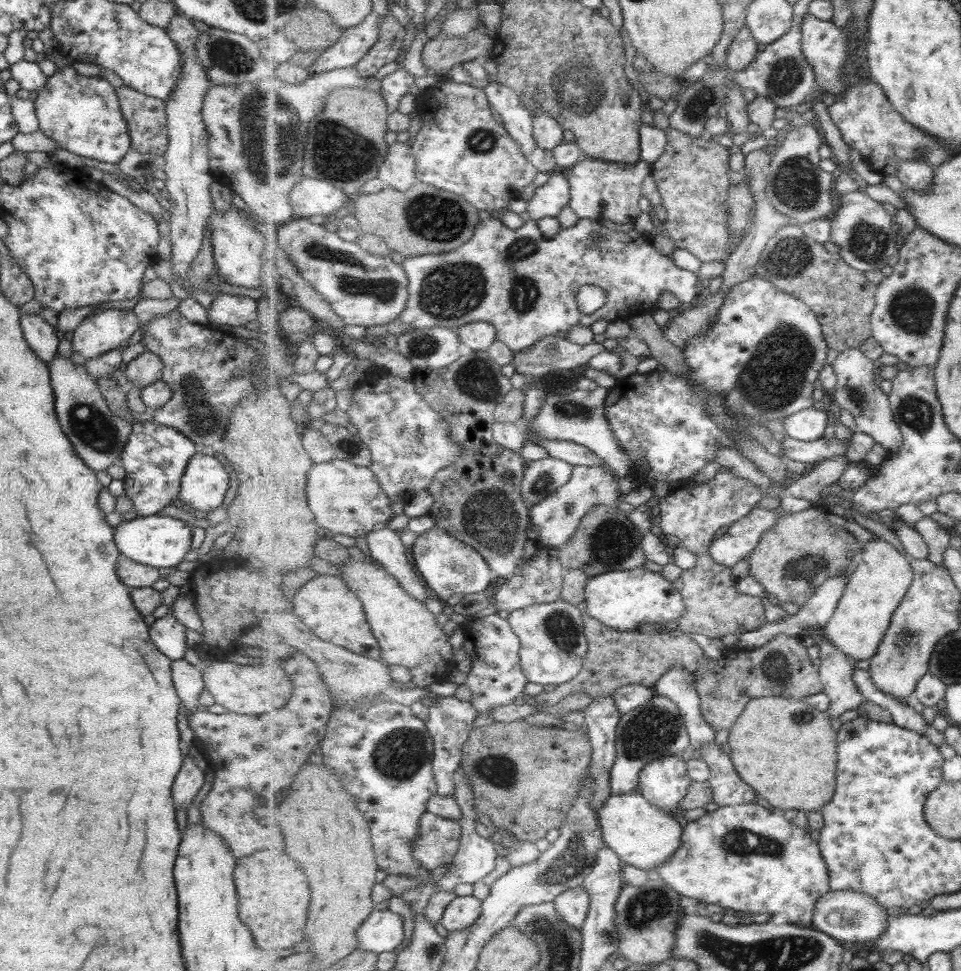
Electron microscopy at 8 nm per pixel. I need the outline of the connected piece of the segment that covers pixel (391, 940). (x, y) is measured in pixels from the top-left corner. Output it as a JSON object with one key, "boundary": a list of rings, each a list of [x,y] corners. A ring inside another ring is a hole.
{"boundary":[[[386,910],[373,911],[357,930],[361,950],[385,953],[399,950],[405,940],[405,920],[399,914]]]}

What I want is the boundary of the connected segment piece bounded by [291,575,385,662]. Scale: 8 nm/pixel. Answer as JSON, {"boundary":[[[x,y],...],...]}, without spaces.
{"boundary":[[[317,575],[301,588],[291,589],[292,610],[319,638],[337,643],[357,654],[384,662],[380,642],[373,634],[361,599],[348,588],[341,576]]]}

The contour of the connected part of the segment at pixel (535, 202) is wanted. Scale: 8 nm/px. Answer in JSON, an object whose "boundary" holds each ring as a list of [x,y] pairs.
{"boundary":[[[558,171],[552,172],[546,183],[535,189],[535,194],[527,202],[530,218],[536,221],[545,217],[559,216],[559,212],[569,206],[572,197],[568,177]]]}

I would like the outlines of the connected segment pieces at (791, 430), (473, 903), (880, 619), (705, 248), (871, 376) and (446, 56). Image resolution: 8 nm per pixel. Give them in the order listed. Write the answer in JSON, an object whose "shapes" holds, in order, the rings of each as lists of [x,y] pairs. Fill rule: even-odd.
{"shapes":[[[[811,407],[791,414],[784,420],[787,432],[791,437],[805,442],[823,438],[827,428],[827,414],[823,409]]],[[[472,895],[458,896],[446,908],[441,925],[450,932],[465,931],[481,916],[483,901]]],[[[873,536],[863,547],[862,562],[853,569],[835,614],[822,632],[824,637],[845,651],[852,660],[871,660],[876,656],[893,615],[914,580],[909,556],[899,552],[893,544]]],[[[668,127],[665,131],[669,137],[669,144],[663,153],[663,156],[654,164],[652,176],[654,177],[656,186],[658,187],[658,192],[662,198],[663,206],[667,210],[667,218],[663,222],[665,226],[665,230],[667,230],[667,236],[673,241],[675,244],[675,249],[685,249],[689,250],[693,256],[699,258],[702,262],[713,262],[713,261],[726,261],[731,257],[731,254],[734,253],[736,248],[732,243],[734,238],[730,233],[729,228],[729,219],[730,219],[730,189],[733,187],[731,182],[729,182],[729,149],[725,148],[725,146],[721,146],[717,142],[709,141],[709,138],[701,137],[701,138],[693,138],[688,134],[681,132],[681,130],[677,130],[673,127]]],[[[858,348],[841,351],[831,364],[837,375],[837,386],[833,399],[839,408],[848,410],[860,426],[860,430],[871,436],[875,442],[887,451],[887,456],[893,456],[903,447],[904,436],[896,421],[889,395],[884,393],[880,385],[875,384],[875,375],[879,373],[877,361],[870,360]]],[[[475,27],[474,30],[461,37],[438,33],[424,46],[421,58],[425,68],[431,68],[439,77],[448,77],[450,70],[456,64],[492,57],[493,50],[494,37],[489,37],[488,34],[483,32],[483,29]]]]}

